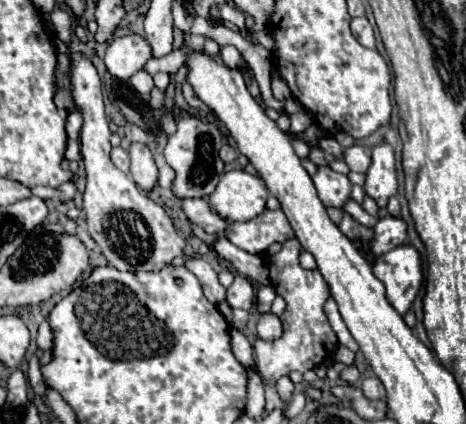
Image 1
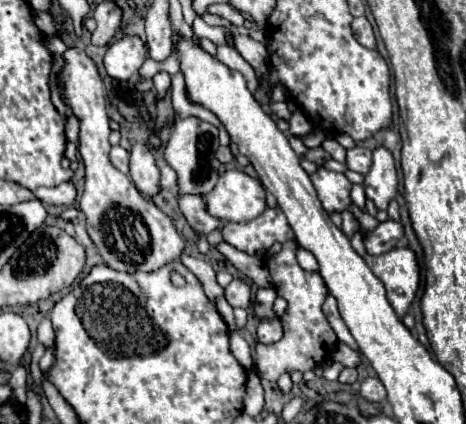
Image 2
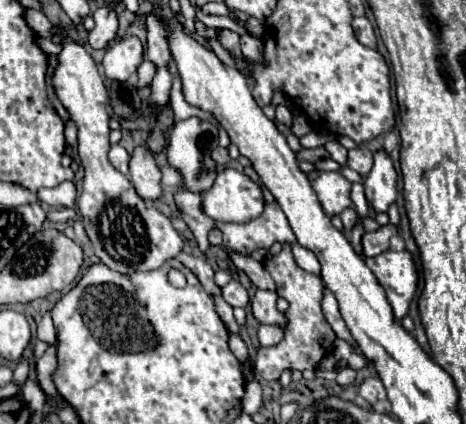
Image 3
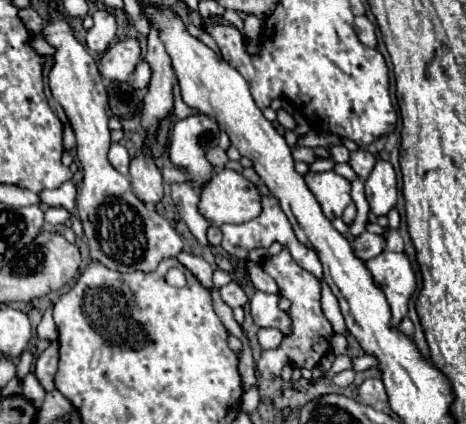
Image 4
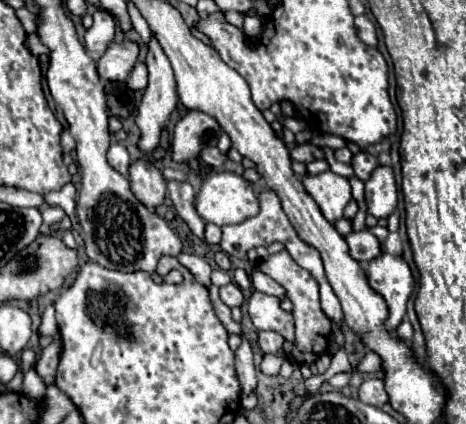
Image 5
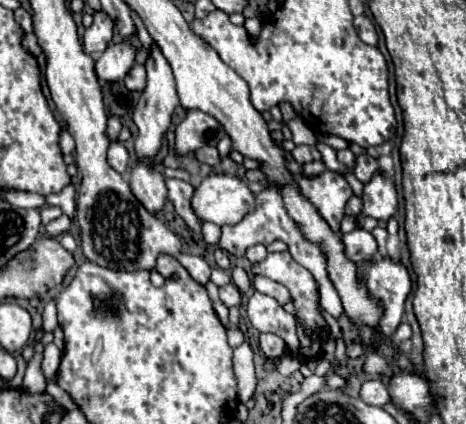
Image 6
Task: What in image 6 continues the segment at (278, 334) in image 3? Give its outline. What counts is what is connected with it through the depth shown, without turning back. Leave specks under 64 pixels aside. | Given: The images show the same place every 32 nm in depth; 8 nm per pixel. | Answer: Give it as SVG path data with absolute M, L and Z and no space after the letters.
M260 334L260 348L268 358L274 358L274 360L278 360L286 352L284 340L280 340L280 336L272 336L272 334Z

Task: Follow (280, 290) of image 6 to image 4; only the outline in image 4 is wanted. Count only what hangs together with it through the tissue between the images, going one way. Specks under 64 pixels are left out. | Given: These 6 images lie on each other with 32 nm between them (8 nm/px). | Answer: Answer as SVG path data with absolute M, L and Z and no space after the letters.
M248 260L248 262L244 262L244 268L246 268L246 272L248 272L256 290L262 290L262 292L268 292L268 294L280 294L278 284L260 268L260 264L252 264Z

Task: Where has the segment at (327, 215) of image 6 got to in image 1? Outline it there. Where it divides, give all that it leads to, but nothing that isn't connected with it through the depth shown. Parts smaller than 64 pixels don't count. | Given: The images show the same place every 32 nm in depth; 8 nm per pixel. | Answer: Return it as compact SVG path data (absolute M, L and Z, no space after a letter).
M320 166L318 172L312 176L318 196L326 208L342 210L344 204L350 200L352 184L346 174L338 174L328 166Z

